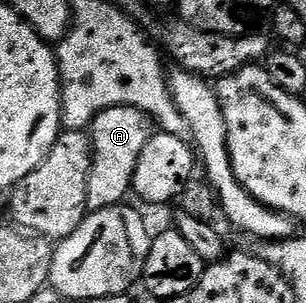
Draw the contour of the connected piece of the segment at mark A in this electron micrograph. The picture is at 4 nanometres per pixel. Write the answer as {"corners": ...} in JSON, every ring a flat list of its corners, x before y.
{"corners":[[116,106,105,108,98,113,94,123,88,129,92,141,92,159,90,161,90,177,88,178,88,198,86,207,90,212,99,212,102,208,118,206,131,191,134,183,136,162,140,158,140,150,148,142,148,138,156,131,154,120,144,110,132,106]]}

